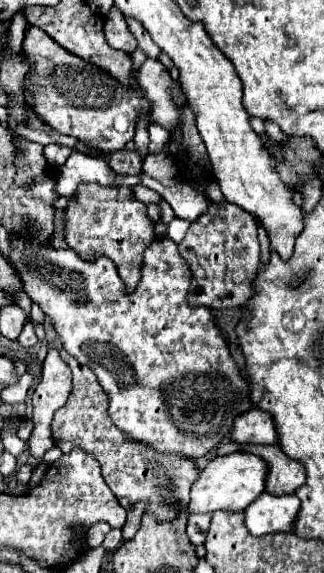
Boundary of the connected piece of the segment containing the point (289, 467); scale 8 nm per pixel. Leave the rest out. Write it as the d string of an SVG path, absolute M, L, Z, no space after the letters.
M244 445L240 453L252 453L266 461L266 491L270 493L294 493L306 479L304 467L288 459L278 445Z

